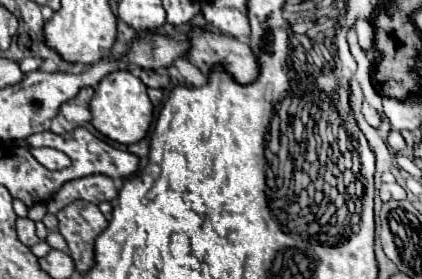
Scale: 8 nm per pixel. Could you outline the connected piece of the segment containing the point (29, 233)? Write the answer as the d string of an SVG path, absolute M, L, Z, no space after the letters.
M18 218L16 220L16 230L18 230L18 238L20 238L22 244L26 244L26 246L38 244L34 220L30 220L30 218Z

